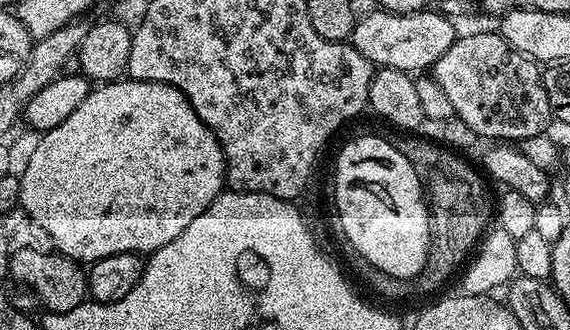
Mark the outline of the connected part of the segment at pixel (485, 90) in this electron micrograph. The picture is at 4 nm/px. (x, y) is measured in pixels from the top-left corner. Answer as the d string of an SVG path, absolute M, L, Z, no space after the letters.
M492 31L492 33L472 33L470 35L461 34L457 36L455 43L450 47L446 54L442 55L441 59L438 59L432 68L432 76L435 81L443 87L446 95L449 96L450 103L454 106L457 120L466 123L472 131L476 133L479 138L484 137L490 139L489 141L503 141L506 143L519 143L524 141L526 138L533 138L534 135L544 133L547 130L549 123L552 123L552 108L550 107L549 100L546 94L546 87L544 83L543 70L541 66L532 61L529 57L522 55L518 51L514 51L508 43L506 43L503 36L499 32Z

